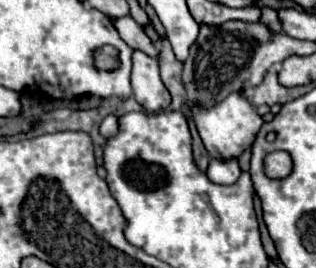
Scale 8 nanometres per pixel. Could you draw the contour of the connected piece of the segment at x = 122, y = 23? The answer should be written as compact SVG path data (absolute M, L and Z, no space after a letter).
M122 16L112 20L114 28L118 30L120 38L134 50L142 50L148 56L158 56L158 50L152 46L150 38L144 34L144 28L132 20L132 16Z

